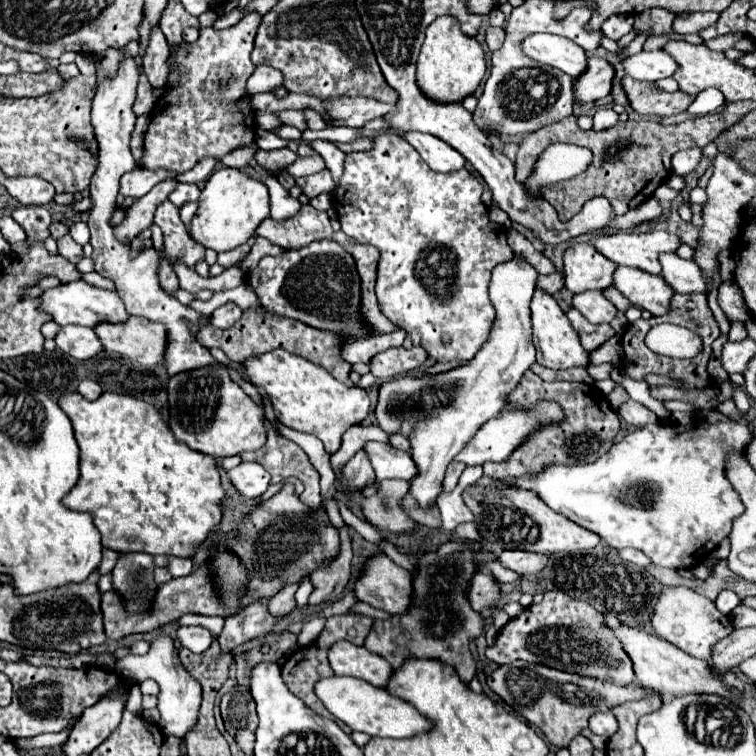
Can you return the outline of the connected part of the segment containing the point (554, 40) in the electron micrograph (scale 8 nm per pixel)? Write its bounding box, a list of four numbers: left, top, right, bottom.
[522,34,586,78]

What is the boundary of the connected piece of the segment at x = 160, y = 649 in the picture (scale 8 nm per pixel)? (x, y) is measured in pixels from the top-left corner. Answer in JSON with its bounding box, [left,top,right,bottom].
[116,636,202,738]

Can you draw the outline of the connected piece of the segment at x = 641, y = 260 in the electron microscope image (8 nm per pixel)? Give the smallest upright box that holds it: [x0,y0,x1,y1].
[590,232,680,274]

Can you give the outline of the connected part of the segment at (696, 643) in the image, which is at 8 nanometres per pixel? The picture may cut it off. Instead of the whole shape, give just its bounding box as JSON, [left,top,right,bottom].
[650,586,734,660]

